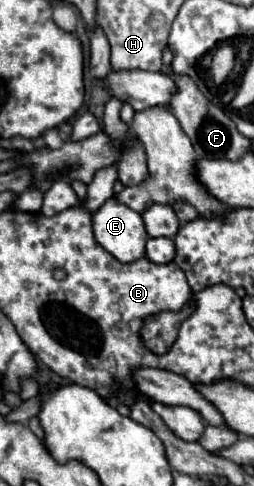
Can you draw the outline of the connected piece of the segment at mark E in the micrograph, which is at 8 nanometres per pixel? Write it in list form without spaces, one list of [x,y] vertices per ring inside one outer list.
[[[109,199],[93,215],[93,233],[99,245],[121,263],[145,257],[147,231],[143,217],[115,199]]]

